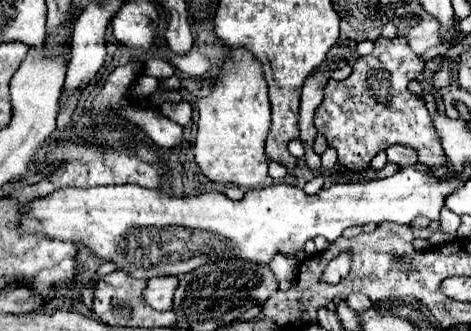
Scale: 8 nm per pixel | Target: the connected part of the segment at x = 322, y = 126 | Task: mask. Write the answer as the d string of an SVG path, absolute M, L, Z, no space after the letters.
M377 38L373 54L359 56L349 78L327 82L323 102L315 110L315 128L325 136L327 146L337 150L339 164L345 170L351 170L353 174L365 172L373 156L393 144L415 150L419 164L425 164L429 170L449 168L447 156L431 126L425 100L409 90L409 82L417 78L423 66L421 56L409 50L407 40Z

